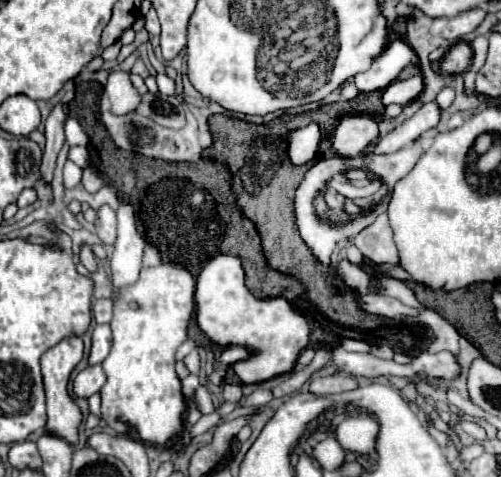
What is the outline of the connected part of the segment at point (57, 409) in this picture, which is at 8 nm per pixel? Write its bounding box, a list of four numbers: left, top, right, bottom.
[41,336,83,444]

